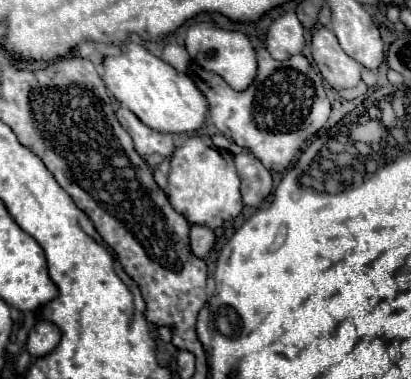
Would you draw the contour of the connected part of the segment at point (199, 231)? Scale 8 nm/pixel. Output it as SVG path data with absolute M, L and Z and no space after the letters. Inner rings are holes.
M193 225L191 233L189 233L189 239L191 239L191 251L193 251L193 255L199 257L199 259L203 259L209 253L209 249L211 249L211 245L215 241L215 235L207 227Z

